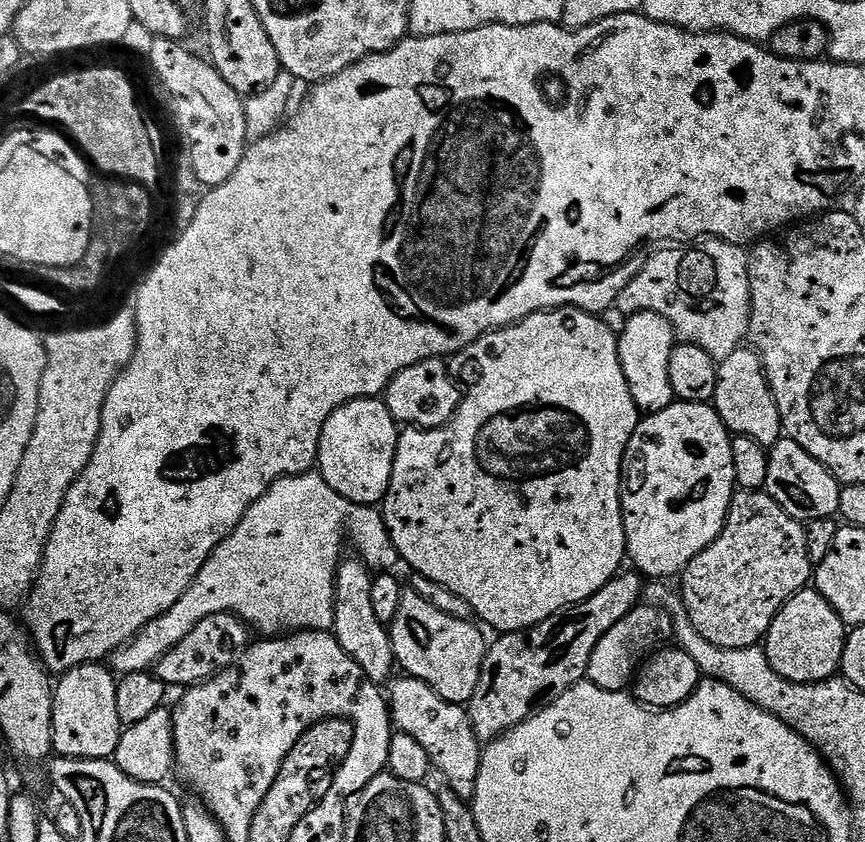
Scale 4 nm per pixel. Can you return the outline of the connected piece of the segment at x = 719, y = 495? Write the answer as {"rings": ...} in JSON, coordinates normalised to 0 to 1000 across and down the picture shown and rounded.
{"rings":[[[778,477],[764,489],[746,493],[721,536],[717,567],[717,600],[726,650],[724,660],[728,670],[731,665],[729,673],[736,681],[755,684],[758,689],[768,689],[771,684],[785,685],[799,665],[807,663],[812,653],[831,639],[851,583],[846,518],[822,479]]]}

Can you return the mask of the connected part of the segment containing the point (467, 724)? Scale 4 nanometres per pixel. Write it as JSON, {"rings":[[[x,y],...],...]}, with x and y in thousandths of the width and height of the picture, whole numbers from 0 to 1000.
{"rings":[[[471,800],[464,804],[464,808],[454,806],[453,818],[446,822],[452,859],[461,868],[474,872],[479,881],[484,881],[488,891],[492,891],[501,913],[516,928],[520,938],[529,943],[529,948],[545,952],[553,929],[557,880],[548,872],[540,840],[516,834],[503,819],[492,815],[492,810]]]}

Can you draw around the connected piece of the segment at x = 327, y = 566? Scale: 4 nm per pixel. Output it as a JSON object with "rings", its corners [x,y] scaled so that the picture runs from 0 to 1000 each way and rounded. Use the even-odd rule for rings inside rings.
{"rings":[[[365,558],[351,561],[347,565],[325,565],[310,576],[310,584],[303,587],[303,591],[298,591],[289,606],[284,606],[280,620],[275,620],[268,633],[251,648],[247,658],[243,658],[234,677],[229,677],[224,691],[220,691],[215,705],[210,705],[210,710],[206,710],[206,715],[197,720],[192,729],[178,734],[178,739],[169,742],[149,765],[129,776],[128,792],[139,803],[179,795],[187,777],[206,767],[206,762],[210,762],[210,758],[215,758],[215,753],[220,753],[220,748],[224,748],[234,734],[243,734],[243,729],[266,727],[288,742],[297,741],[305,753],[319,753],[325,748],[384,751],[388,719],[388,677],[395,664],[393,650],[398,646],[398,631],[402,631],[408,648],[416,654],[415,664],[427,676],[453,677],[460,670],[458,650],[449,633],[444,609],[438,602],[407,599],[382,582],[382,577],[377,577]]]}

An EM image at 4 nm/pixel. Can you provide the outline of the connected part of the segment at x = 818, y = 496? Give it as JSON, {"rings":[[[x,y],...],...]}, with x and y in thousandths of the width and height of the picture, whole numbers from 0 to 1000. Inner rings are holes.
{"rings":[[[904,520],[888,533],[883,580],[888,589],[895,591],[895,596],[899,596],[899,601],[904,601],[904,606],[909,606],[909,610],[918,616],[933,620],[956,613],[965,614],[971,606],[972,578],[971,571],[964,569],[960,558],[955,558],[946,544],[932,539],[923,525]]]}

